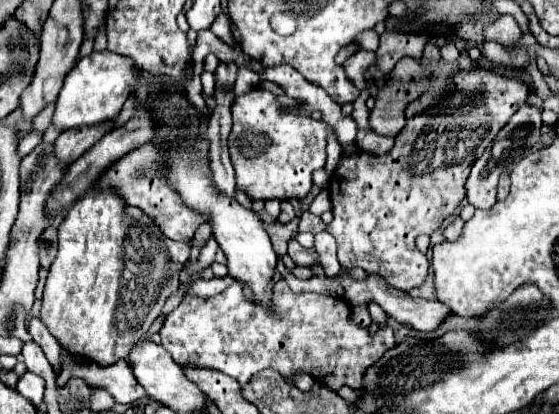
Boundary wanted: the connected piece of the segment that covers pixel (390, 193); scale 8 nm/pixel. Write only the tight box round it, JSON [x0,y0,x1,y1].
[262,66,528,292]

